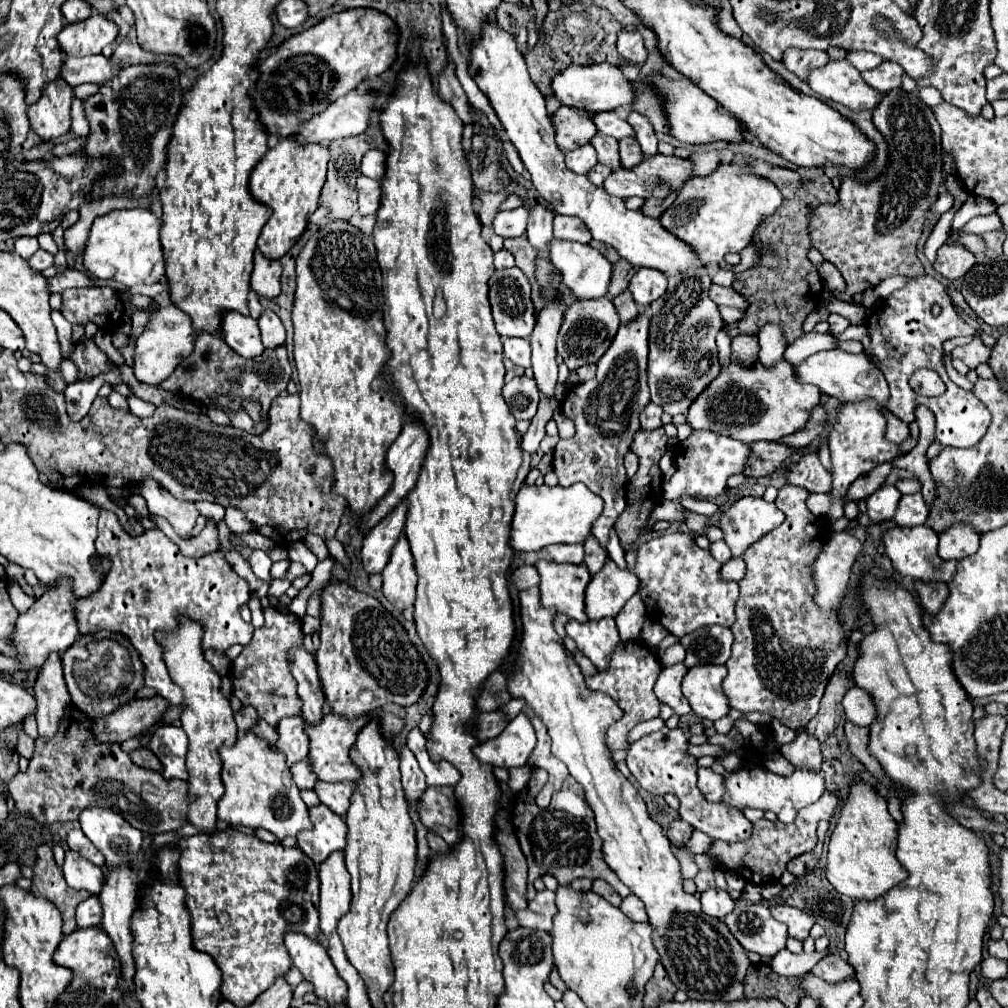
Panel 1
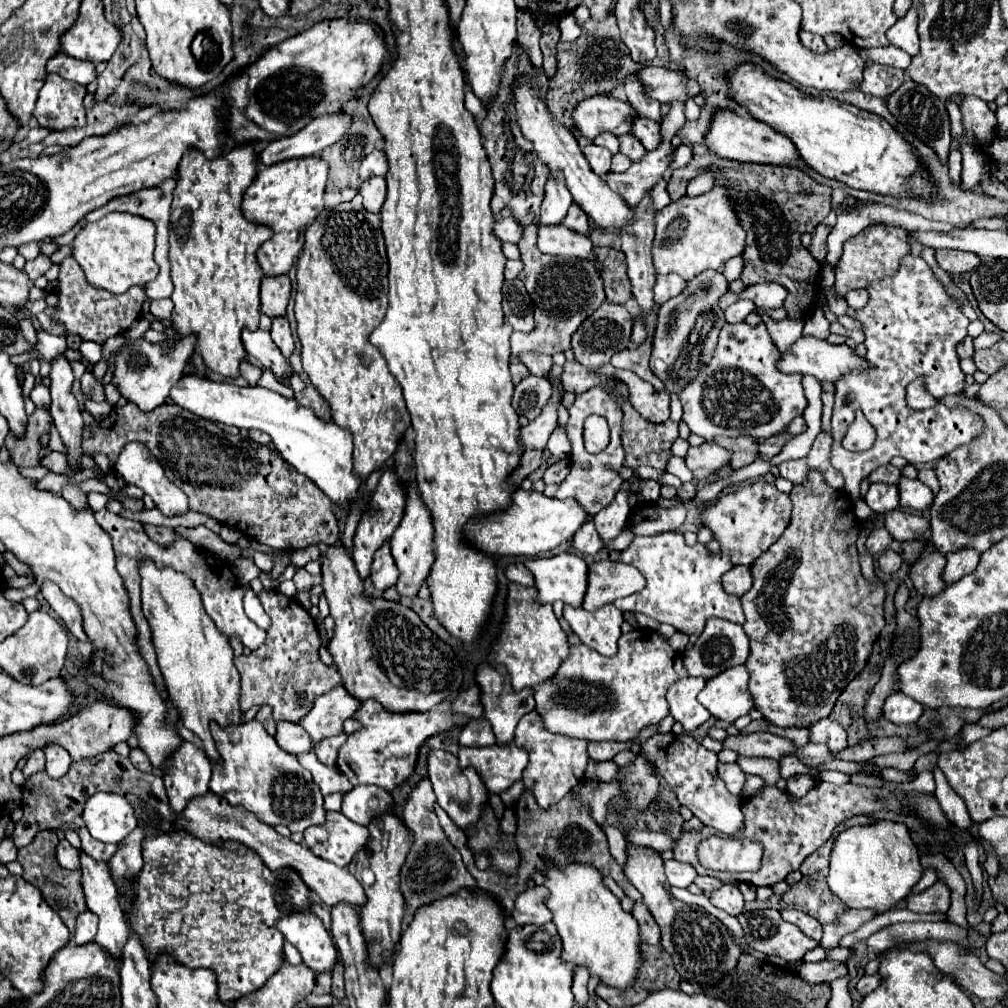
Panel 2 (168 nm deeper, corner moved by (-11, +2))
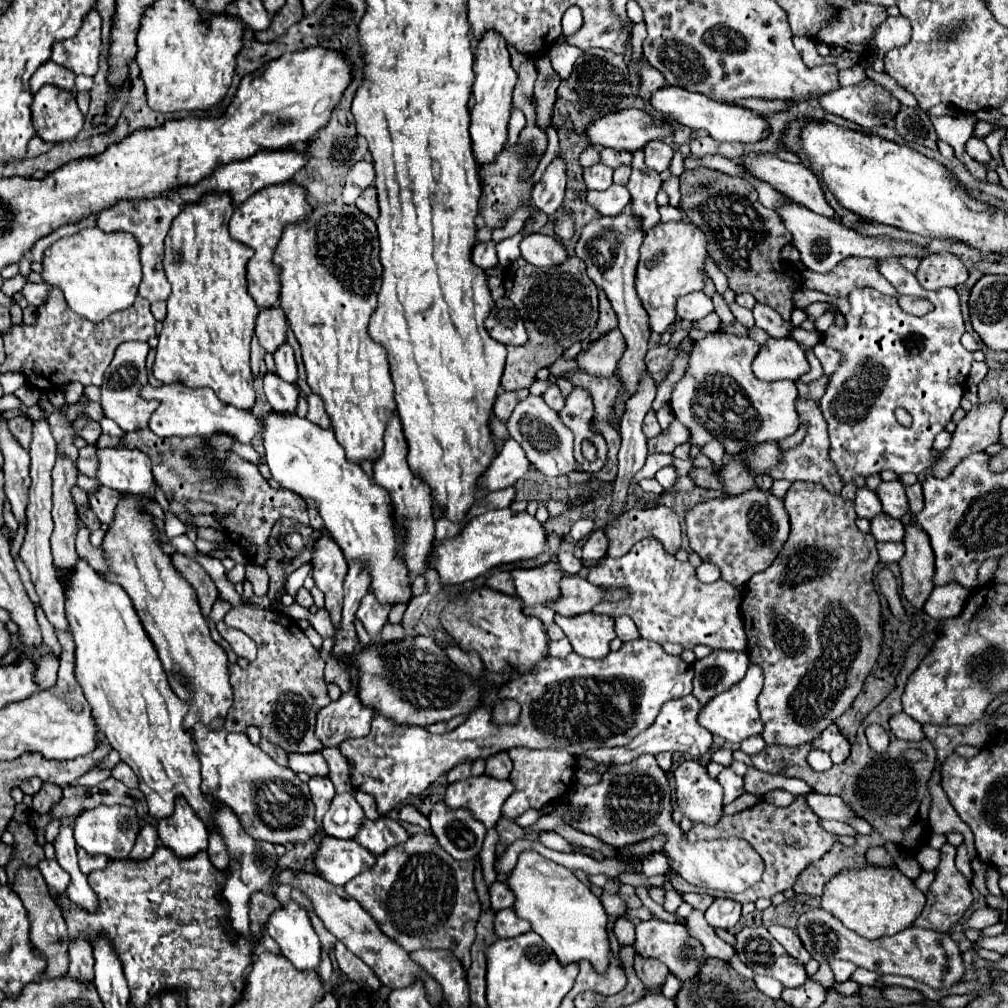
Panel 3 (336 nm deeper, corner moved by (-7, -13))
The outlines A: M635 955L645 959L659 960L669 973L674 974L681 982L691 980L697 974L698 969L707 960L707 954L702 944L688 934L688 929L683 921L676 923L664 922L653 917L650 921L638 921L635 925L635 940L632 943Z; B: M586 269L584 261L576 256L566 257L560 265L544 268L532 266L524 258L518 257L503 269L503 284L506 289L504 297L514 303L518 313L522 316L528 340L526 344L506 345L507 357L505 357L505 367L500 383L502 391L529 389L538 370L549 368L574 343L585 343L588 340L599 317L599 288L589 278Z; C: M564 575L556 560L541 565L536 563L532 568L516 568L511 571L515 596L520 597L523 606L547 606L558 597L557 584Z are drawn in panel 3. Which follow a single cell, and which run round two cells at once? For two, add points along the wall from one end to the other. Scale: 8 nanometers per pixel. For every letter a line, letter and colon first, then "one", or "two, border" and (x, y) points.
A: one
B: one
C: one

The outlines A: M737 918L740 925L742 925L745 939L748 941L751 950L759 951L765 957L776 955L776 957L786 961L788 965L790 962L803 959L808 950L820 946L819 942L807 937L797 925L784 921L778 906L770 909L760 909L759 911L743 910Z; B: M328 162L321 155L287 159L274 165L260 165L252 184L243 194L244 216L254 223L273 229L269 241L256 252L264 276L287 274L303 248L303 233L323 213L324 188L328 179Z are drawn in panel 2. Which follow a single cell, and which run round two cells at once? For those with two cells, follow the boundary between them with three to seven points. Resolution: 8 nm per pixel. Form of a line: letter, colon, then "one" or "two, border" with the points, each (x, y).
A: one
B: one

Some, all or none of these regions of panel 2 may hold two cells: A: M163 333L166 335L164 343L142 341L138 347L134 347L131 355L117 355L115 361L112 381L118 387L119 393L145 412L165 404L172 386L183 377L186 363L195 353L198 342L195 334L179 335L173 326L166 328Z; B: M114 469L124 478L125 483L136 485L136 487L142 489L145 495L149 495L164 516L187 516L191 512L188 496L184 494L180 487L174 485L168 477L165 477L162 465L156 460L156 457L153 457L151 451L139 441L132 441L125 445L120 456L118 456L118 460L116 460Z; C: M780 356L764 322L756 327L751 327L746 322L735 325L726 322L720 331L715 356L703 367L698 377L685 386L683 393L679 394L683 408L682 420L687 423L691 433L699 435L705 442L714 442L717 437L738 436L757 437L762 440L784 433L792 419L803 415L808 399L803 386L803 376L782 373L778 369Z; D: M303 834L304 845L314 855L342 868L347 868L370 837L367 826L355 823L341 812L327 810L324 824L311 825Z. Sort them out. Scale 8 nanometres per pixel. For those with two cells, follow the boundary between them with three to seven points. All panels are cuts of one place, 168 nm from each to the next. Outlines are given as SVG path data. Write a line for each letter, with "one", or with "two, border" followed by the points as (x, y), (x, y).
A: one
B: one
C: one
D: one

